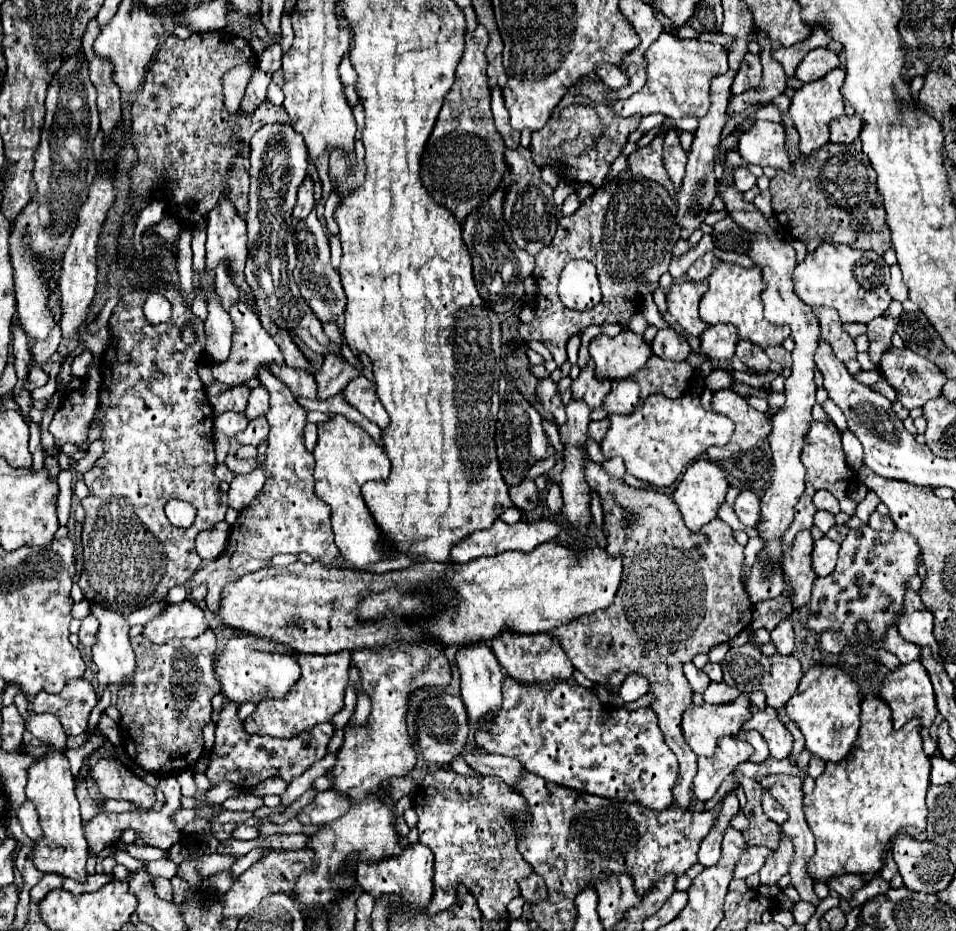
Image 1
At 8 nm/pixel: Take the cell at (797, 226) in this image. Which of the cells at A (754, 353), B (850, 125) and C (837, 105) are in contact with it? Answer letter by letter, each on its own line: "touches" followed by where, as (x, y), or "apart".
A: apart
B: touches (840, 143)
C: touches (814, 150)

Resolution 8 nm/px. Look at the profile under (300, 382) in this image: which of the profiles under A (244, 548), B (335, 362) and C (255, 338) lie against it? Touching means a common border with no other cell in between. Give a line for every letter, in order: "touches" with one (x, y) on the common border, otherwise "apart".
A: touches (281, 382)
B: touches (316, 386)
C: touches (276, 363)

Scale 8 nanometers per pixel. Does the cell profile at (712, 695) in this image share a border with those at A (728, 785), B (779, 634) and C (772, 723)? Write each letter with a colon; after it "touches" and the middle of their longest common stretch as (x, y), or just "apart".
A: apart
B: apart
C: apart

